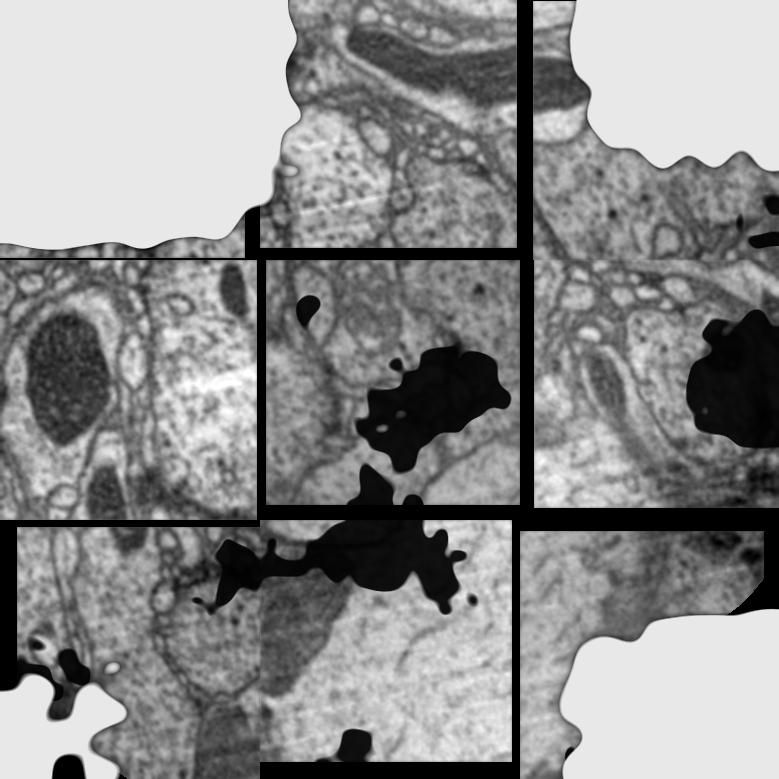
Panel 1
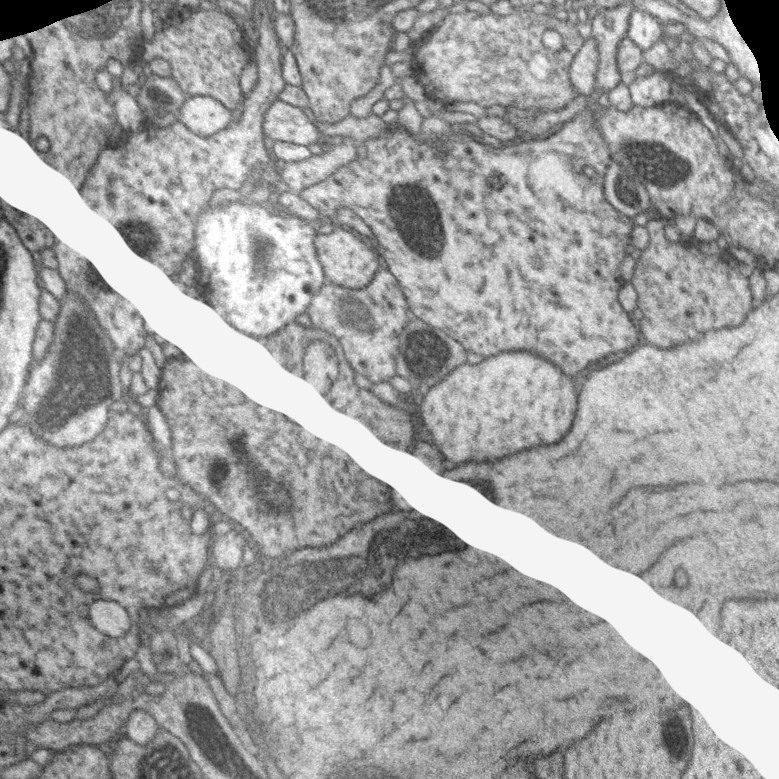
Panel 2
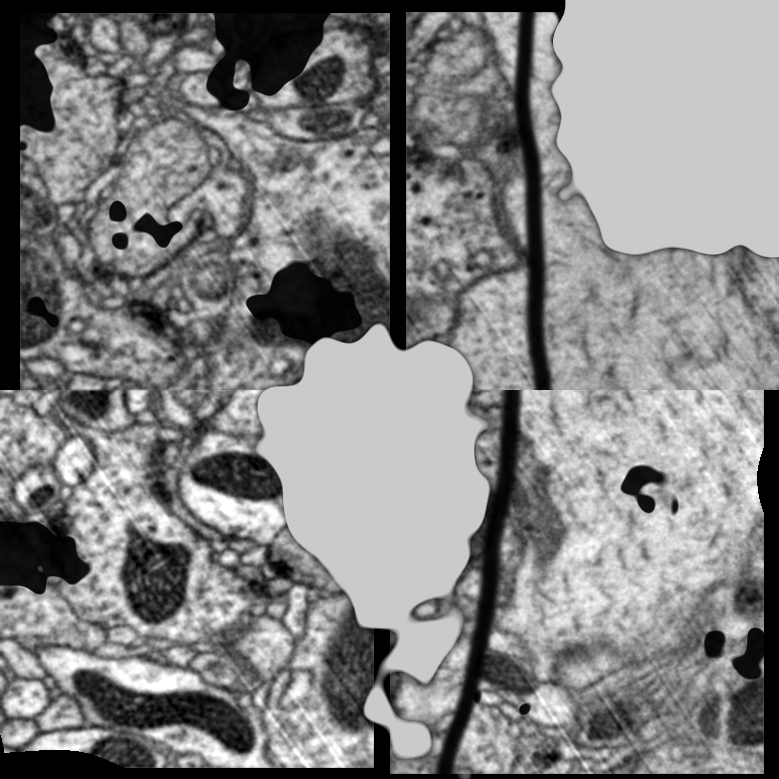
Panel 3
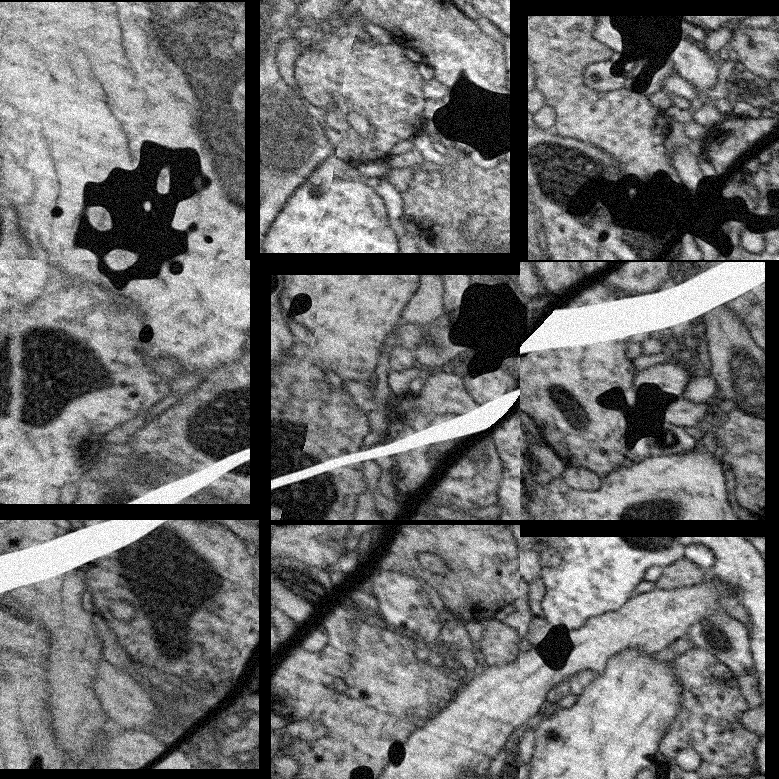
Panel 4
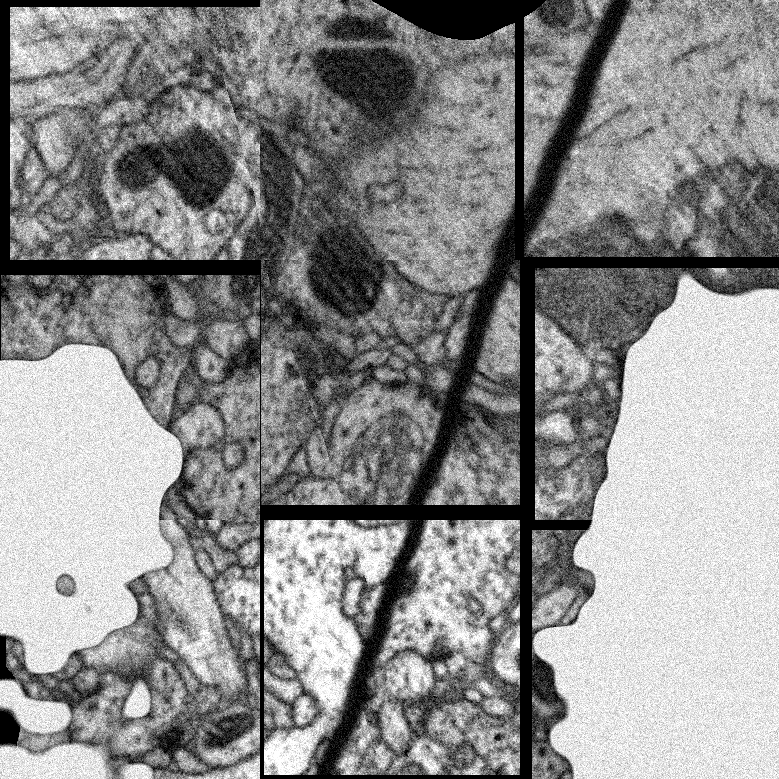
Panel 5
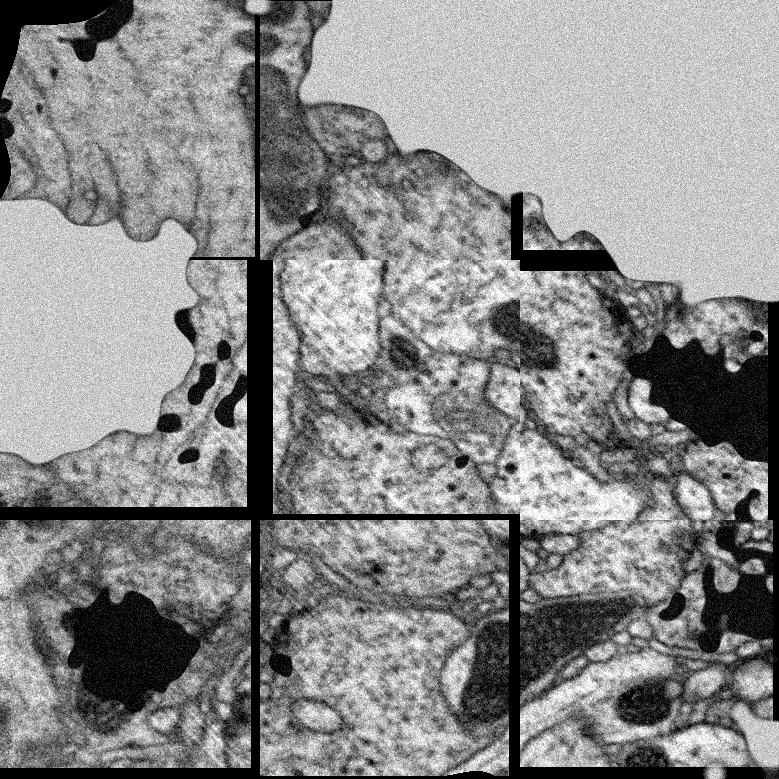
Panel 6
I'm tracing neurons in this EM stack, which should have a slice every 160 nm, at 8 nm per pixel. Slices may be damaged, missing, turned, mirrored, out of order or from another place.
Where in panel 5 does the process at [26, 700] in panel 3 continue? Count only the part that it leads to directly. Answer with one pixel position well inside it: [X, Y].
[292, 594]

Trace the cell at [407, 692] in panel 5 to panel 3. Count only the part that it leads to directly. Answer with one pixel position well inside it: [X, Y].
[96, 397]

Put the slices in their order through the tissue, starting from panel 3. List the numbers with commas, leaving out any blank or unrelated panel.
3, 2, 6, 1, 5, 4

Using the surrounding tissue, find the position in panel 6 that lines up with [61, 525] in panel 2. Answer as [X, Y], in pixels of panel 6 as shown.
[387, 719]

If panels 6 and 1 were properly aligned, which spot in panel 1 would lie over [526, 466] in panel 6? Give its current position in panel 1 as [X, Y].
[323, 228]

